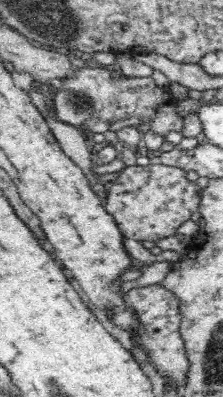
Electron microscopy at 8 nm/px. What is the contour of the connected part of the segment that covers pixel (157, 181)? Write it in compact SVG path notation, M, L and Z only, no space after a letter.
M157 161L142 166L134 163L126 166L120 177L110 184L105 209L114 219L121 235L138 242L157 240L176 234L180 225L192 219L192 214L200 209L202 187L197 181L188 179L188 171L174 165L164 165Z

